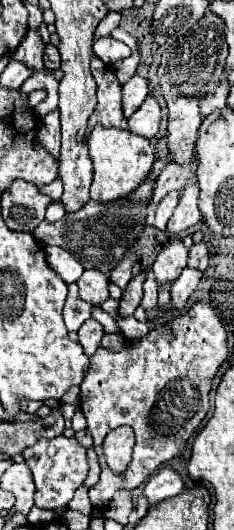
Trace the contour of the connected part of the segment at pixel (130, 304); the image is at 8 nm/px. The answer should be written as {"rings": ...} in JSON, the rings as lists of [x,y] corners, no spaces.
{"rings":[[[140,271],[136,277],[130,279],[128,287],[124,289],[122,293],[122,299],[120,299],[120,313],[126,317],[126,315],[132,315],[134,309],[140,305],[140,299],[142,299],[142,285],[146,281],[146,275],[148,271]]]}

